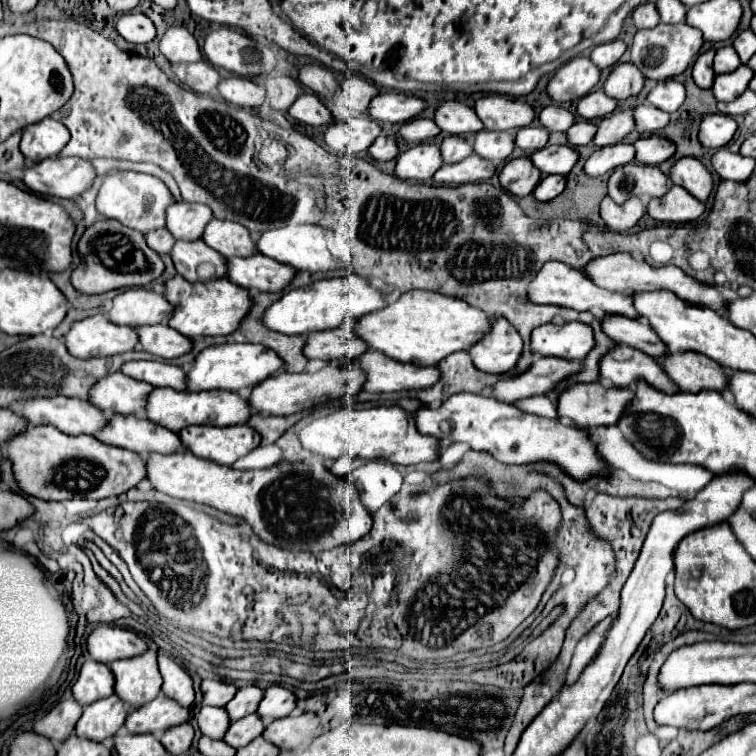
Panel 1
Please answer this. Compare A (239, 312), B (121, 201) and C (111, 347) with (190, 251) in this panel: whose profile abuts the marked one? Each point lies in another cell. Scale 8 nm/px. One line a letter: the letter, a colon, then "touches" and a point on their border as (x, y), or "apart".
A: touches (189, 280)
B: apart
C: apart

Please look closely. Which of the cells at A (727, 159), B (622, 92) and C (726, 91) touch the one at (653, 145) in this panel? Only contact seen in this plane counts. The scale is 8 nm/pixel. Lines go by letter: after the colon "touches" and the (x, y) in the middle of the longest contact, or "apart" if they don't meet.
A: apart
B: apart
C: apart

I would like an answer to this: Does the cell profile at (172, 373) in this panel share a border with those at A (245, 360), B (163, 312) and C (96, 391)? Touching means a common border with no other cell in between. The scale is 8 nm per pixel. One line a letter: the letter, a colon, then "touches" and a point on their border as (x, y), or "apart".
A: touches (183, 381)
B: apart
C: touches (136, 379)

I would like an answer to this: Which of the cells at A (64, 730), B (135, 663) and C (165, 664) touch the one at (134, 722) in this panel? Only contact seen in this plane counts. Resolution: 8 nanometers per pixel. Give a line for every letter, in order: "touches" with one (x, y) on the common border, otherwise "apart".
A: apart
B: touches (145, 702)
C: touches (174, 700)

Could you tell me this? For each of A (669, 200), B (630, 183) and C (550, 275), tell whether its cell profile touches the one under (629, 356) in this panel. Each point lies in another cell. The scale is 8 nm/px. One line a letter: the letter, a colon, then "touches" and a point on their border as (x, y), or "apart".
A: apart
B: apart
C: apart

